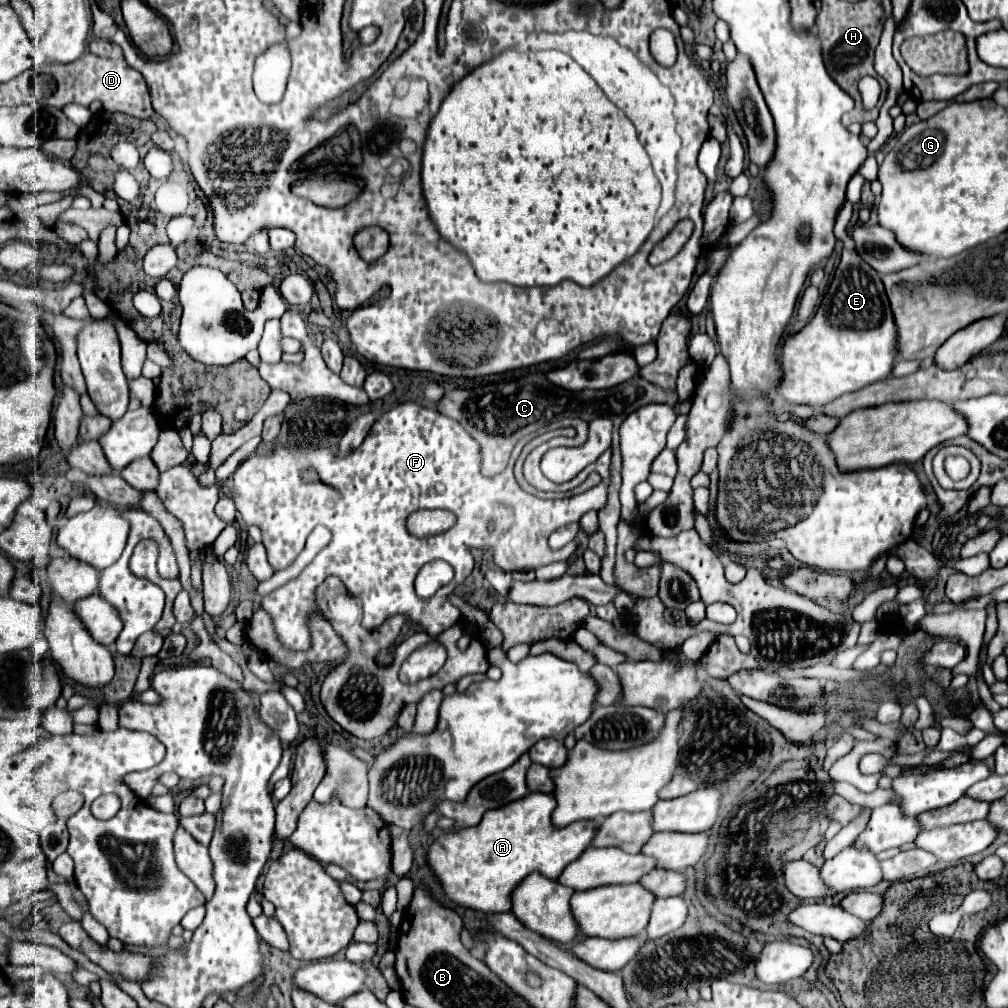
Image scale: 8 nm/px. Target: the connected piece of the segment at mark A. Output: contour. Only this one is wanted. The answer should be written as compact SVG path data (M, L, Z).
M528 793L504 807L490 809L474 827L442 833L428 847L426 863L440 881L444 895L466 909L482 913L510 911L510 893L514 887L538 871L548 879L556 879L562 869L590 847L596 833L594 821L576 821L568 827L554 827L550 815L554 811L554 797L544 793Z

